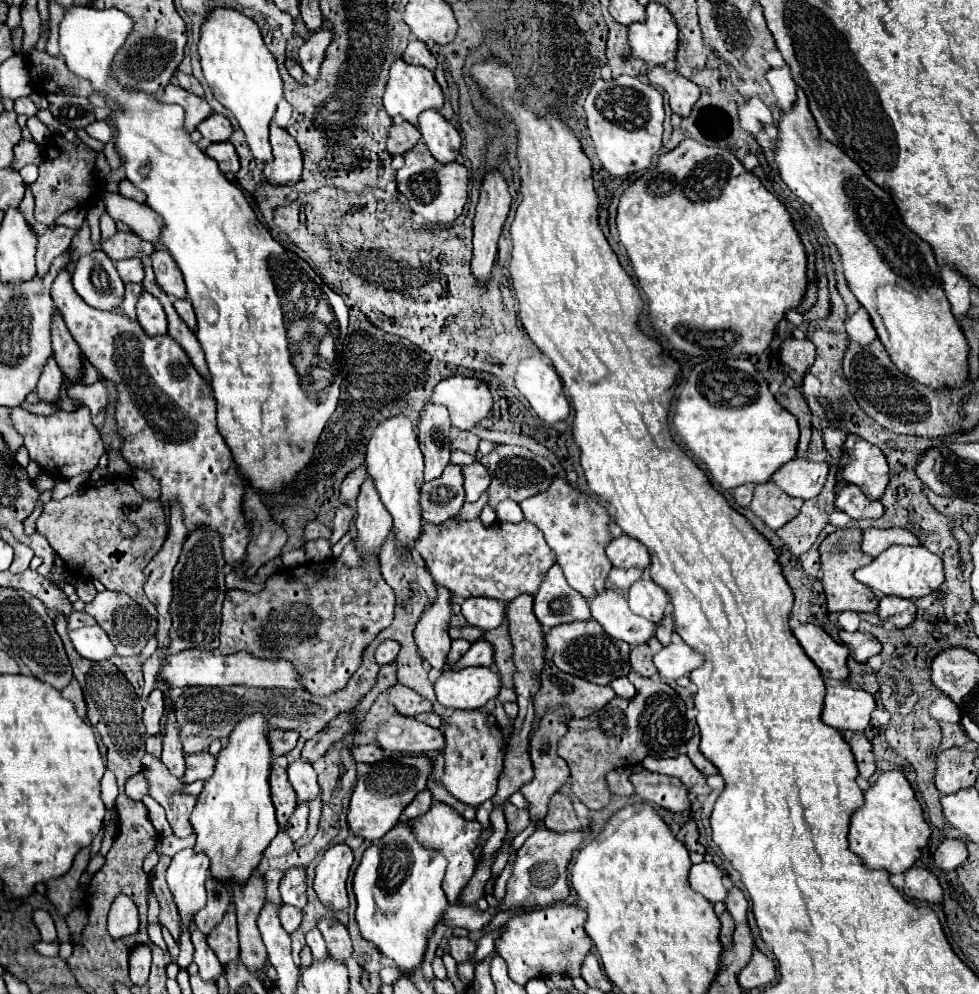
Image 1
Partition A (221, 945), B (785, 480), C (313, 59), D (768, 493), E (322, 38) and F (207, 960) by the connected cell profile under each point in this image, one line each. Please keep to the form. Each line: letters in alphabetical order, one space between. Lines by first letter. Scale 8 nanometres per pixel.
A
B
C E
D
F

